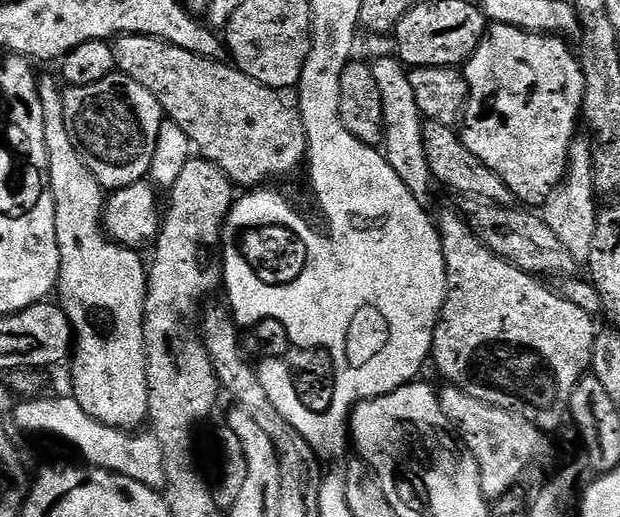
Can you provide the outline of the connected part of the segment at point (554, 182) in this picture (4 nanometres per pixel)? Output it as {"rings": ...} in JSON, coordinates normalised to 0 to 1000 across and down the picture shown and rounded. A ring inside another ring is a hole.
{"rings":[[[797,46],[785,56],[765,106],[748,122],[752,161],[758,176],[752,188],[750,215],[742,230],[742,265],[745,277],[755,286],[755,294],[761,294],[761,302],[768,302],[787,325],[794,325],[794,333],[800,333],[800,340],[806,340],[806,348],[813,348],[813,356],[819,356],[819,364],[829,373],[831,385],[837,393],[847,395],[855,402],[873,402],[879,398],[881,389],[890,379],[890,371],[903,358],[908,344],[911,344],[913,321],[919,315],[919,280],[924,279],[935,251],[939,195],[942,193],[942,139],[939,137],[939,122],[934,106],[927,99],[924,104],[919,99],[918,85],[913,81],[918,79],[906,70],[853,66],[850,58],[840,58],[839,54]]]}

